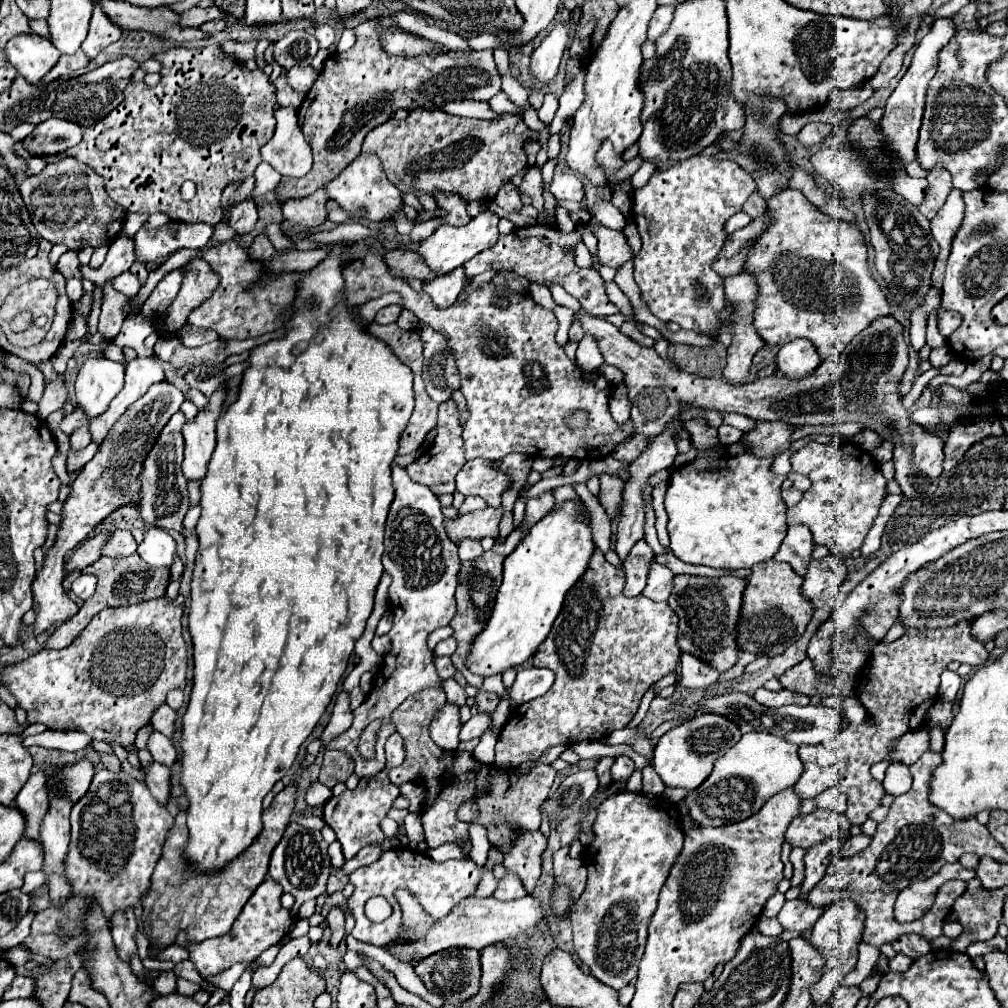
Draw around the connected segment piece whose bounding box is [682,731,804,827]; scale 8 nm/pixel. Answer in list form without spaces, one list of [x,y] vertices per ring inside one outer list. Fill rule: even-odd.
[[[764,731],[746,733],[732,749],[716,759],[712,775],[696,787],[696,791],[690,791],[682,803],[688,807],[692,819],[702,827],[732,825],[758,813],[774,793],[794,785],[802,771],[804,767],[796,745]]]

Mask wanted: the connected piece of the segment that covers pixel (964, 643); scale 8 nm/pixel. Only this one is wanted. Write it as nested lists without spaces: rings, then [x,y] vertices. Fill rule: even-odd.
[[[960,623],[956,627],[936,631],[908,629],[894,643],[878,643],[874,647],[870,661],[862,669],[862,679],[858,685],[858,699],[866,707],[872,723],[850,725],[832,741],[840,769],[838,787],[848,795],[846,817],[852,825],[862,825],[868,813],[880,807],[880,799],[886,795],[886,791],[882,783],[872,777],[870,767],[886,757],[886,745],[890,739],[918,729],[924,723],[926,711],[936,701],[940,673],[952,661],[982,666],[989,655],[984,645],[970,635],[970,623]]]

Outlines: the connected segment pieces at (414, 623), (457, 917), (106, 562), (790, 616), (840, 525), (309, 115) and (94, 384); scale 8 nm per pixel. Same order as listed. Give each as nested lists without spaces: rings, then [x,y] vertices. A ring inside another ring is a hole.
[[[396,465],[392,467],[392,479],[394,479],[396,497],[392,501],[390,515],[386,521],[386,541],[384,541],[386,551],[382,557],[384,571],[392,577],[390,603],[394,607],[392,609],[394,627],[388,633],[392,641],[392,649],[386,653],[384,665],[380,669],[384,679],[376,681],[374,689],[366,695],[364,703],[352,711],[354,723],[328,743],[328,749],[338,749],[352,755],[356,763],[354,773],[358,777],[376,775],[386,767],[384,743],[396,731],[388,715],[410,695],[416,695],[430,687],[442,689],[442,679],[434,667],[436,655],[434,651],[428,649],[426,641],[434,629],[448,625],[456,613],[454,591],[458,587],[460,557],[458,557],[458,545],[452,543],[448,539],[448,533],[444,531],[442,505],[426,485],[414,483],[402,467],[396,467]],[[374,719],[384,719],[384,725],[376,741],[376,757],[372,761],[366,761],[358,755],[356,743],[358,743],[360,731]]]
[[[398,889],[396,891],[396,899],[402,905],[404,923],[406,923],[406,927],[410,927],[410,931],[406,935],[406,939],[410,943],[390,949],[390,953],[396,955],[400,961],[404,961],[406,957],[420,957],[420,959],[424,959],[424,957],[428,957],[428,955],[432,955],[436,951],[450,949],[450,947],[476,947],[476,949],[482,949],[488,943],[518,939],[520,935],[532,937],[538,931],[538,925],[544,921],[540,899],[534,897],[534,895],[526,895],[524,899],[508,901],[508,903],[498,901],[494,897],[490,897],[490,899],[466,897],[442,921],[432,921],[420,909],[420,905],[416,903],[416,899],[406,889]]]
[[[138,553],[128,555],[128,557],[120,557],[120,559],[100,557],[96,563],[88,565],[84,569],[84,573],[92,573],[92,575],[98,577],[98,587],[96,587],[94,595],[84,601],[84,605],[80,607],[80,611],[72,619],[68,619],[60,627],[56,627],[56,631],[44,643],[44,649],[62,649],[62,647],[66,647],[68,635],[70,635],[70,639],[74,639],[90,623],[90,619],[98,611],[102,611],[106,605],[130,605],[130,603],[138,603],[138,601],[148,601],[148,599],[162,597],[166,593],[168,581],[170,581],[170,569],[154,569],[154,567],[148,567],[140,559]]]
[[[770,559],[752,567],[752,575],[744,591],[744,619],[740,617],[738,623],[738,645],[742,651],[754,651],[758,655],[780,655],[786,647],[798,641],[812,617],[812,603],[804,599],[800,587],[802,577],[798,577],[788,563]]]
[[[816,441],[798,449],[790,463],[792,471],[810,477],[812,487],[794,507],[786,509],[788,525],[806,525],[816,545],[826,545],[834,555],[852,555],[854,549],[862,547],[866,529],[872,527],[886,495],[886,479],[878,463],[854,443],[834,445]]]
[[[364,21],[358,27],[354,27],[354,35],[356,35],[354,47],[348,49],[346,53],[332,53],[328,57],[328,61],[324,63],[324,69],[320,71],[320,77],[314,83],[312,93],[306,95],[306,101],[298,109],[298,125],[314,151],[314,165],[308,171],[308,175],[300,177],[300,179],[282,177],[276,187],[276,195],[306,197],[312,191],[316,191],[318,187],[332,181],[350,161],[356,159],[356,155],[360,155],[360,147],[362,147],[366,133],[372,127],[386,123],[390,119],[390,113],[396,109],[416,109],[430,101],[432,103],[444,103],[444,101],[456,101],[456,99],[488,101],[490,97],[494,97],[500,91],[502,77],[496,69],[490,49],[472,51],[472,53],[450,51],[450,53],[442,53],[442,55],[424,55],[424,57],[414,57],[414,59],[402,59],[402,57],[388,55],[382,51],[382,45],[380,45],[380,39],[378,39],[374,27],[376,27],[374,21],[372,23]]]
[[[88,357],[76,377],[76,401],[88,417],[108,409],[108,403],[124,385],[124,365],[106,357]]]

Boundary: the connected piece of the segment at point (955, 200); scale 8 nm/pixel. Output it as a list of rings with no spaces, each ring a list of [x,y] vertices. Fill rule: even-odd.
[[[952,189],[944,207],[936,213],[936,217],[930,221],[930,227],[932,227],[932,233],[934,233],[934,239],[938,241],[940,245],[940,253],[938,253],[938,259],[936,259],[936,265],[934,265],[934,271],[932,271],[932,285],[934,287],[942,287],[942,279],[944,279],[944,267],[946,267],[946,259],[950,255],[950,243],[952,243],[952,237],[956,233],[956,229],[962,225],[962,219],[964,219],[964,213],[966,213],[966,205],[964,205],[964,199],[962,199],[962,191],[956,191]]]

